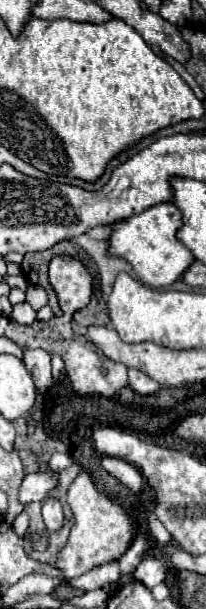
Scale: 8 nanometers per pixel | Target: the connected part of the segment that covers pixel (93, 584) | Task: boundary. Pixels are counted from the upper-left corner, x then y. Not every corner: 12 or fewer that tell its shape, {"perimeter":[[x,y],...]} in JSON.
{"perimeter":[[107,562],[91,572],[69,578],[73,588],[89,590],[113,586],[119,564]]}

